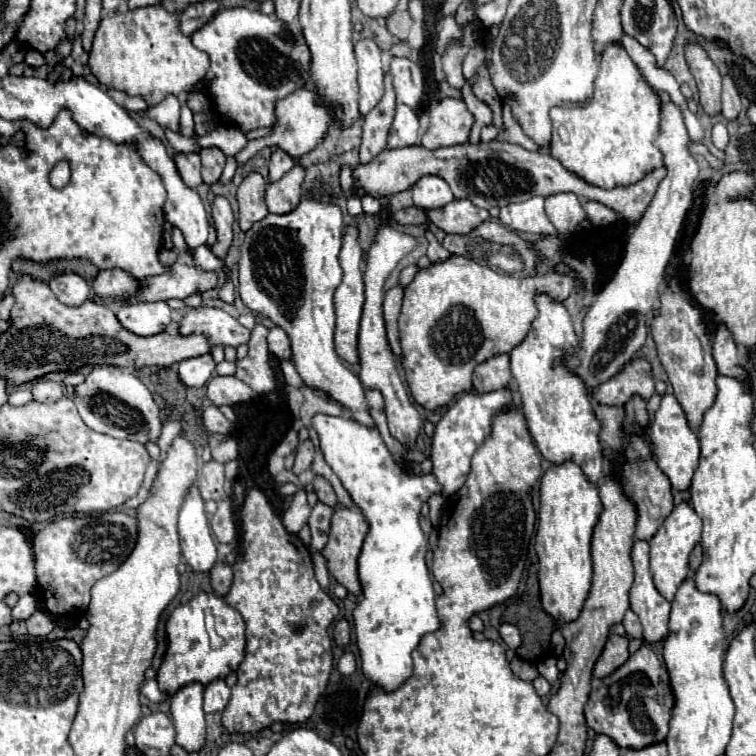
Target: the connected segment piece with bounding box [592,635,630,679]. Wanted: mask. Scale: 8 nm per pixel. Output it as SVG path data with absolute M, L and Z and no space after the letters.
M608 635L608 641L604 645L604 651L600 653L592 675L602 679L606 675L610 675L612 671L616 671L622 663L626 663L626 659L630 657L628 653L628 639L620 637L620 635Z

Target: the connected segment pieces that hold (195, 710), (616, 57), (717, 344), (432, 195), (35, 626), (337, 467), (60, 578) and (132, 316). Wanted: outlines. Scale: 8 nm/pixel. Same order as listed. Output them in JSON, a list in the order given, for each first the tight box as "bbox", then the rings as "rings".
[{"bbox":[170,683,206,753],"rings":[[[188,683],[180,687],[170,699],[170,715],[176,727],[176,743],[188,753],[202,749],[206,739],[202,693],[202,683]]]},{"bbox":[550,43,664,189],"rings":[[[610,43],[602,51],[602,65],[600,73],[594,85],[594,97],[588,105],[576,107],[552,107],[550,117],[554,123],[552,129],[552,143],[550,143],[550,155],[554,155],[564,167],[570,167],[572,171],[578,171],[582,179],[588,183],[594,183],[602,189],[614,189],[618,185],[632,185],[640,179],[644,179],[650,171],[664,165],[660,149],[654,145],[658,133],[660,133],[660,99],[656,91],[646,83],[634,61],[628,57],[624,47],[620,43]]]},{"bbox":[712,325,740,375],"rings":[[[718,325],[712,345],[714,345],[714,361],[718,365],[718,371],[726,371],[726,375],[730,375],[730,371],[734,371],[734,367],[738,367],[740,363],[740,351],[726,325]]]},{"bbox":[414,175,454,209],"rings":[[[424,175],[414,183],[414,205],[418,209],[438,209],[454,199],[448,183],[438,175]]]},{"bbox":[26,611,54,637],"rings":[[[34,611],[26,619],[26,627],[28,627],[28,635],[32,635],[32,637],[46,637],[54,629],[54,623],[52,623],[52,619],[46,613]]]},{"bbox":[312,415,442,691],"rings":[[[316,415],[312,425],[320,437],[326,463],[330,463],[368,521],[368,533],[358,557],[364,599],[354,609],[354,629],[364,675],[382,689],[394,691],[412,675],[410,653],[420,637],[440,627],[432,577],[426,567],[428,541],[420,529],[420,509],[434,493],[442,493],[442,485],[434,473],[412,475],[402,463],[396,463],[376,425],[368,427],[344,415]]]},{"bbox":[32,511,136,613],"rings":[[[106,511],[86,517],[64,517],[50,521],[32,539],[36,557],[36,579],[46,591],[46,607],[50,613],[86,611],[92,585],[104,575],[116,571],[130,555],[136,543],[136,519],[124,511]]]},{"bbox":[116,301,172,337],"rings":[[[164,301],[120,305],[116,309],[116,317],[124,329],[140,337],[162,333],[164,327],[172,321],[170,307]]]}]

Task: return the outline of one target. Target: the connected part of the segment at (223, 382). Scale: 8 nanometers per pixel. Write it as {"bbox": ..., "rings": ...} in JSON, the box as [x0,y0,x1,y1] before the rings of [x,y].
{"bbox":[206,375,256,407],"rings":[[[220,375],[212,377],[206,383],[206,393],[208,393],[208,399],[218,407],[246,403],[256,397],[256,393],[238,377],[220,377]]]}

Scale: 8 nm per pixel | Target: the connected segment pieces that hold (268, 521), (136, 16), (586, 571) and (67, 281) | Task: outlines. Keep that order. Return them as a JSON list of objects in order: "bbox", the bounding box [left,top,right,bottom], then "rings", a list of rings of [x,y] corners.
[{"bbox":[222,489,338,733],"rings":[[[250,489],[242,519],[242,551],[234,563],[234,581],[224,601],[234,607],[246,623],[246,657],[238,667],[238,681],[232,687],[232,697],[222,711],[222,725],[230,733],[258,733],[274,721],[304,723],[316,707],[318,697],[326,689],[332,671],[332,641],[328,635],[330,623],[338,617],[338,605],[322,591],[314,577],[312,557],[298,535],[286,531],[282,521],[272,511],[260,489]]]},{"bbox":[88,5,210,105],"rings":[[[162,5],[116,11],[104,17],[88,53],[90,71],[102,85],[140,95],[148,105],[158,105],[166,95],[190,91],[194,83],[206,77],[210,59],[192,45],[192,39],[180,31],[178,23],[178,15],[168,13]]]},{"bbox":[534,461,602,625],"rings":[[[564,461],[546,469],[540,481],[540,509],[534,549],[540,565],[538,579],[542,607],[558,625],[564,625],[570,619],[578,617],[578,611],[582,609],[582,603],[590,591],[590,543],[600,513],[602,501],[598,497],[598,487],[588,481],[576,463]]]},{"bbox":[48,273,92,307],"rings":[[[74,273],[58,275],[58,277],[54,277],[48,285],[50,285],[50,289],[54,291],[54,295],[56,295],[64,305],[70,305],[70,307],[82,305],[84,301],[88,301],[88,299],[92,297],[88,283],[86,283],[82,277],[74,275]]]}]

